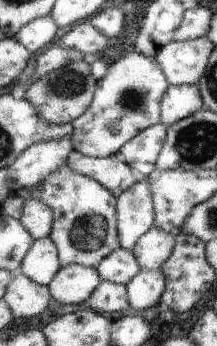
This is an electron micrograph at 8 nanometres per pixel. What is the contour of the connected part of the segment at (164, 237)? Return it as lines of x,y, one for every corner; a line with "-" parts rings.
153,227
135,247
140,265
145,269
159,270
166,266
174,250
178,238
161,227

